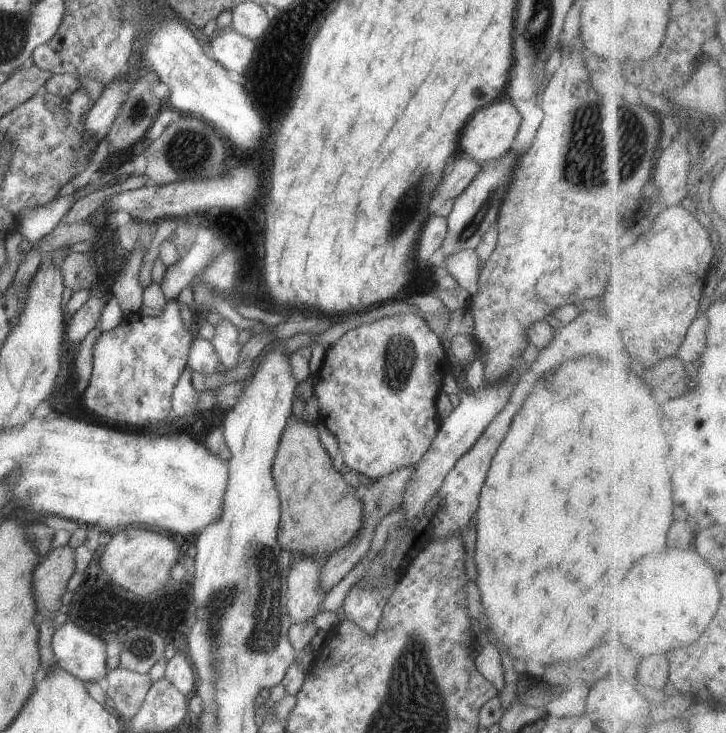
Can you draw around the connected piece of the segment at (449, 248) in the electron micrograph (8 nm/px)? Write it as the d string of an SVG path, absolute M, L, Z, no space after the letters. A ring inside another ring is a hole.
M511 149L498 160L482 163L480 170L478 170L478 176L466 186L466 190L463 190L462 194L454 199L453 208L446 217L447 233L441 246L442 256L445 259L450 254L456 254L466 249L475 249L481 243L486 231L494 226L500 205L506 196L506 190L514 178L520 155L516 150Z

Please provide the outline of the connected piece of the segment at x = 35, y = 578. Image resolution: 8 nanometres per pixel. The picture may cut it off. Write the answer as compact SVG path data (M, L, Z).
M67 544L53 548L36 564L32 574L32 586L38 613L42 610L54 612L61 608L68 580L76 572L75 554L75 548Z

